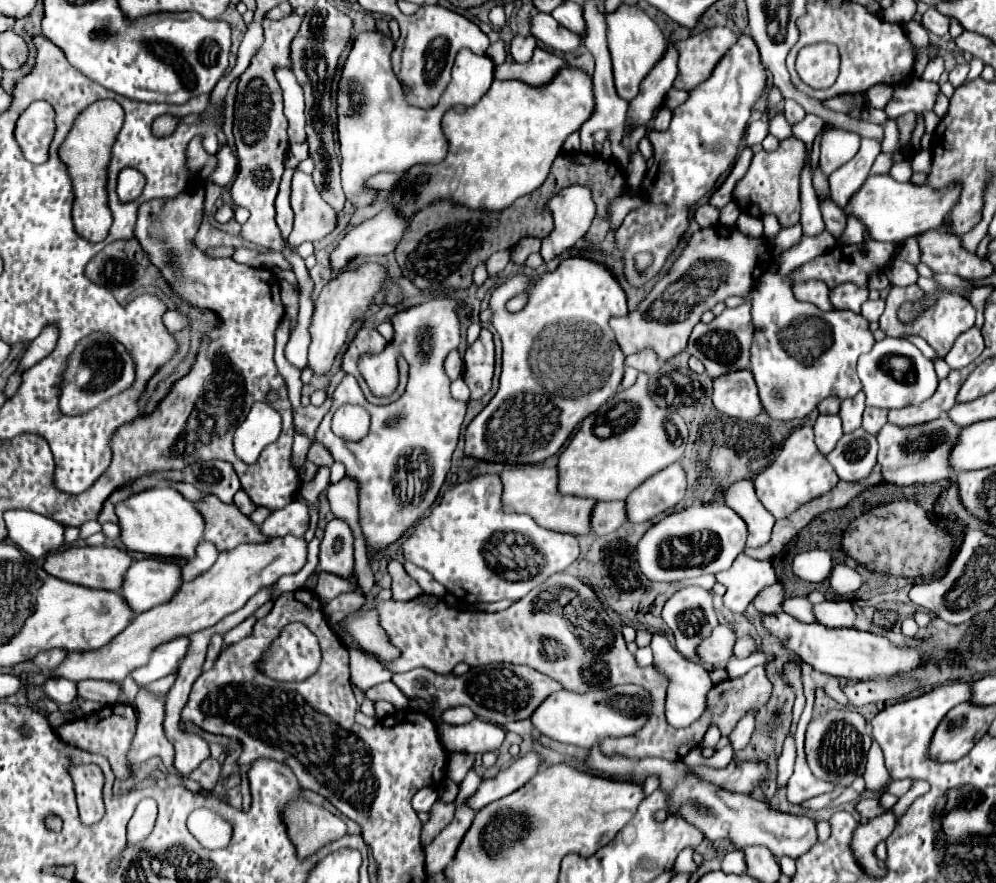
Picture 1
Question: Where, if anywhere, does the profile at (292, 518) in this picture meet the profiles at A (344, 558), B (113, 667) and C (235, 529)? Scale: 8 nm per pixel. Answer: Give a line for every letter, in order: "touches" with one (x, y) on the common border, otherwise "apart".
A: apart
B: touches (285, 535)
C: touches (261, 533)

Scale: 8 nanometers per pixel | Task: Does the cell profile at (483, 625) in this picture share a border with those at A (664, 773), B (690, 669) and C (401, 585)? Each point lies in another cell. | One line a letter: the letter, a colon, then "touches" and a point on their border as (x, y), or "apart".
A: touches (637, 757)
B: touches (665, 702)
C: touches (407, 600)

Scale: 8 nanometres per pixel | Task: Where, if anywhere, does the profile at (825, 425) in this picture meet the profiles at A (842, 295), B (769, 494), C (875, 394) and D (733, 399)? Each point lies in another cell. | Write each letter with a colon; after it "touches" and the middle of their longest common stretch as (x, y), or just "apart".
A: apart
B: touches (815, 442)
C: apart
D: apart

